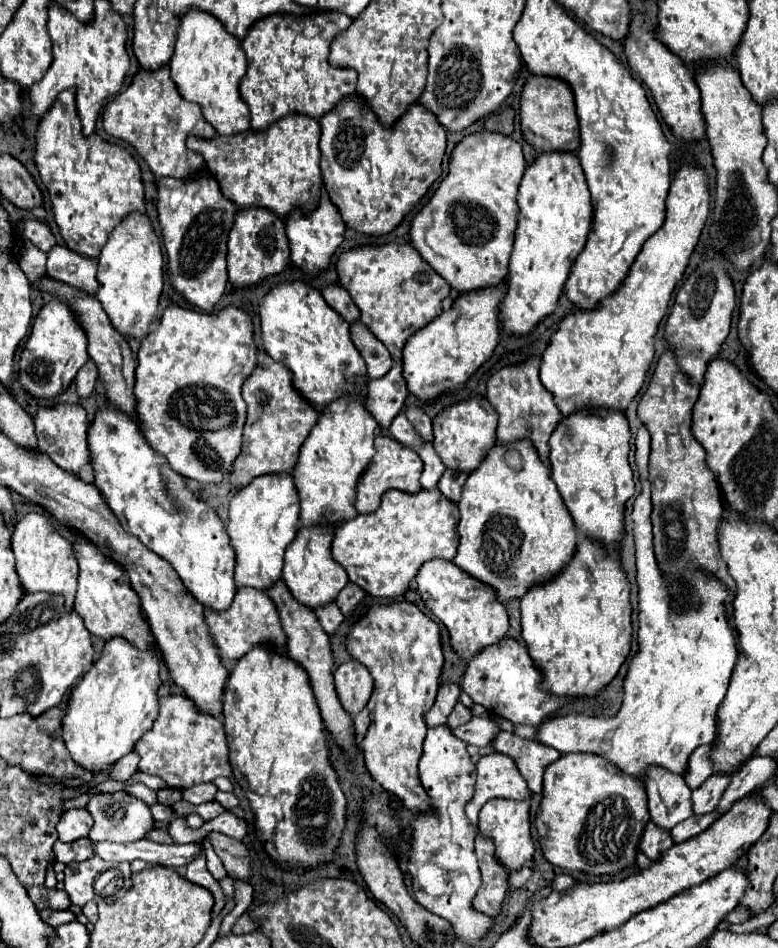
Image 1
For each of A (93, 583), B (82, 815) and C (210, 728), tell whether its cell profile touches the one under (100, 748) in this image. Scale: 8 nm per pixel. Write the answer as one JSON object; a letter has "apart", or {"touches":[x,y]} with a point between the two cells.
{"A":{"touches":[130,641]},"B":"apart","C":{"touches":[152,726]}}

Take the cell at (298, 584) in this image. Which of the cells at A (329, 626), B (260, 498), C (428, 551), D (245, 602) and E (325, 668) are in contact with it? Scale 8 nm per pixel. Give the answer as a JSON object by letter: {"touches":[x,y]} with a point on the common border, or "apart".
{"A":{"touches":[324,604]},"B":{"touches":[285,551]},"C":{"touches":[333,556]},"D":"apart","E":{"touches":[295,597]}}

